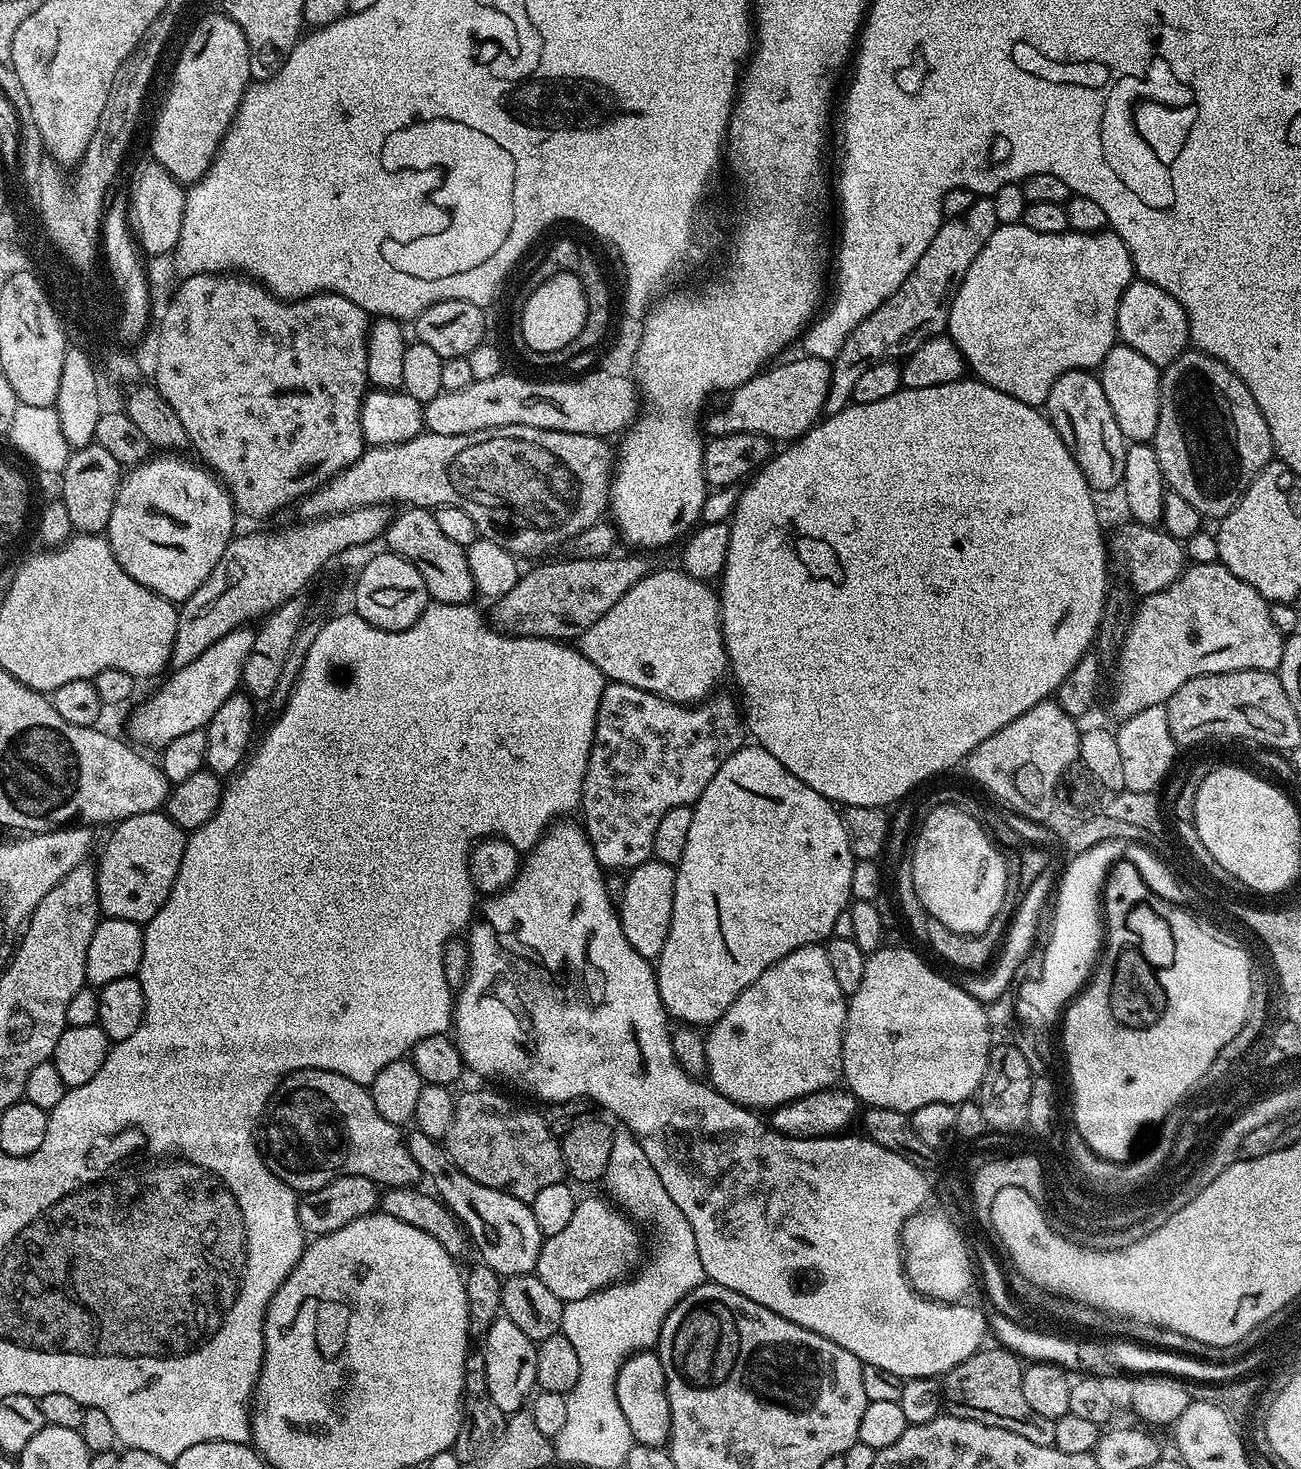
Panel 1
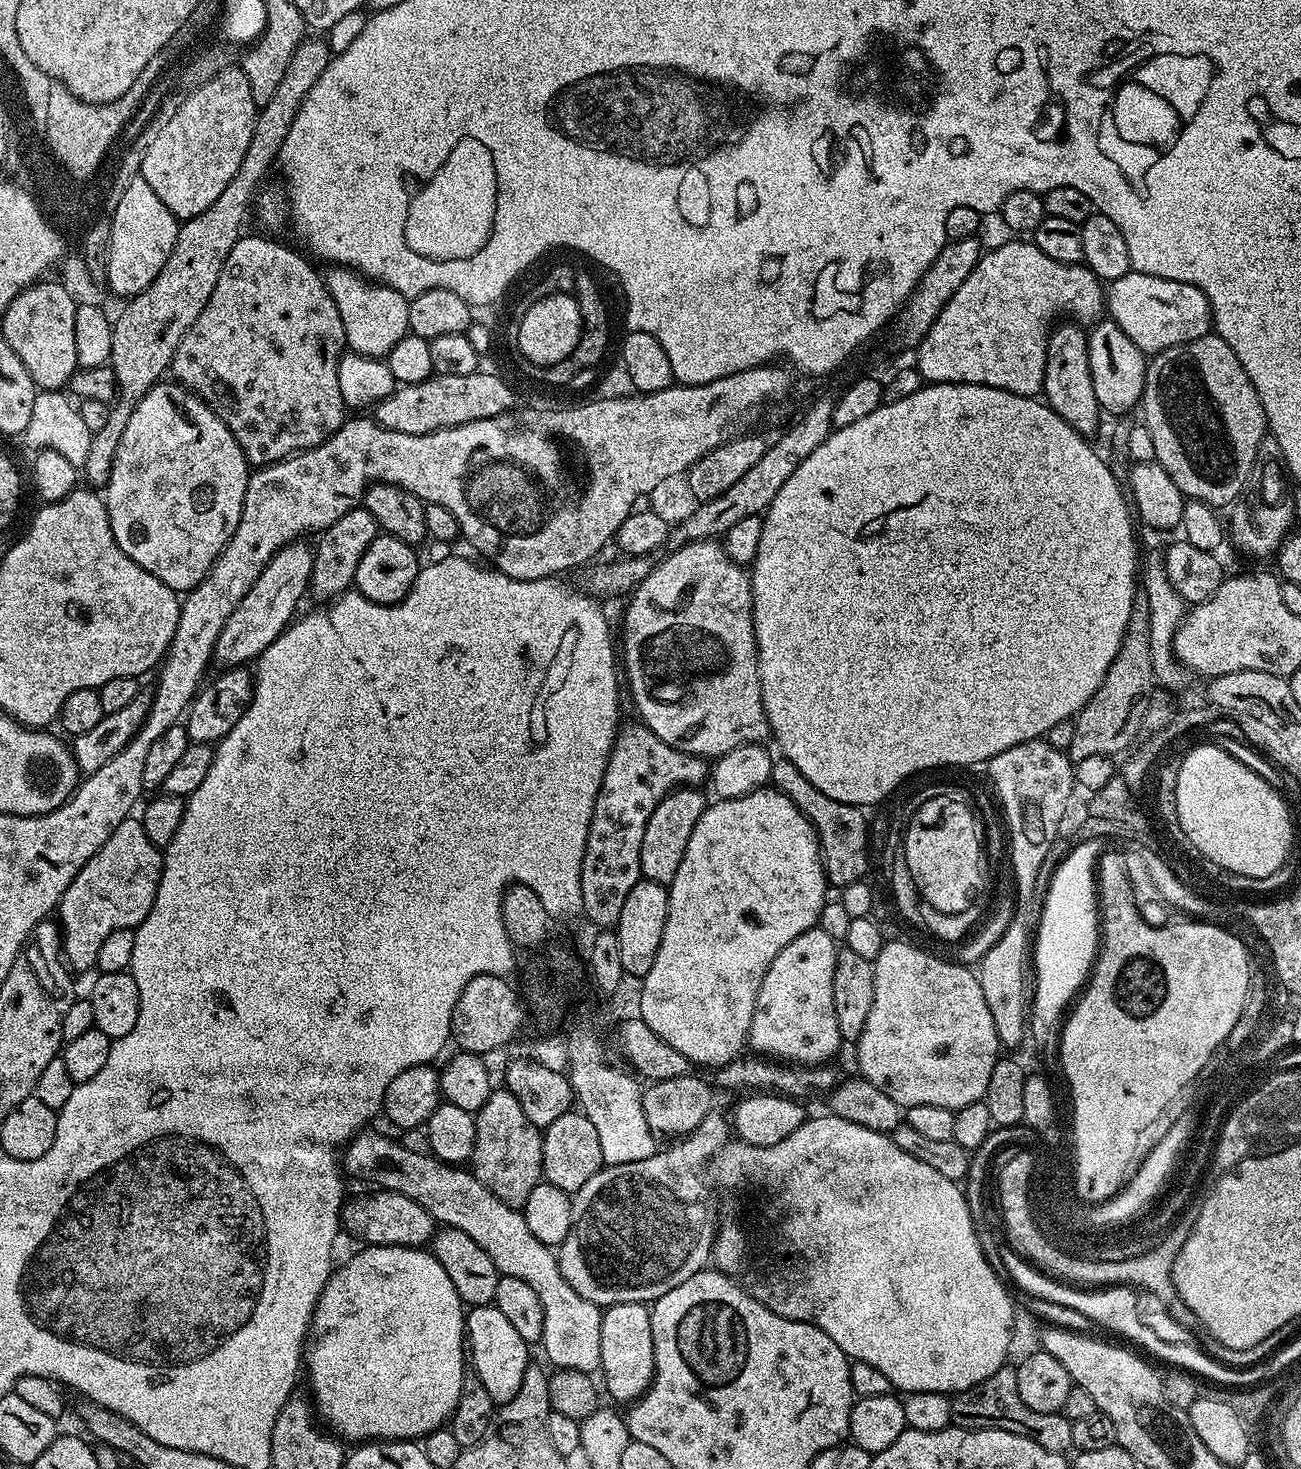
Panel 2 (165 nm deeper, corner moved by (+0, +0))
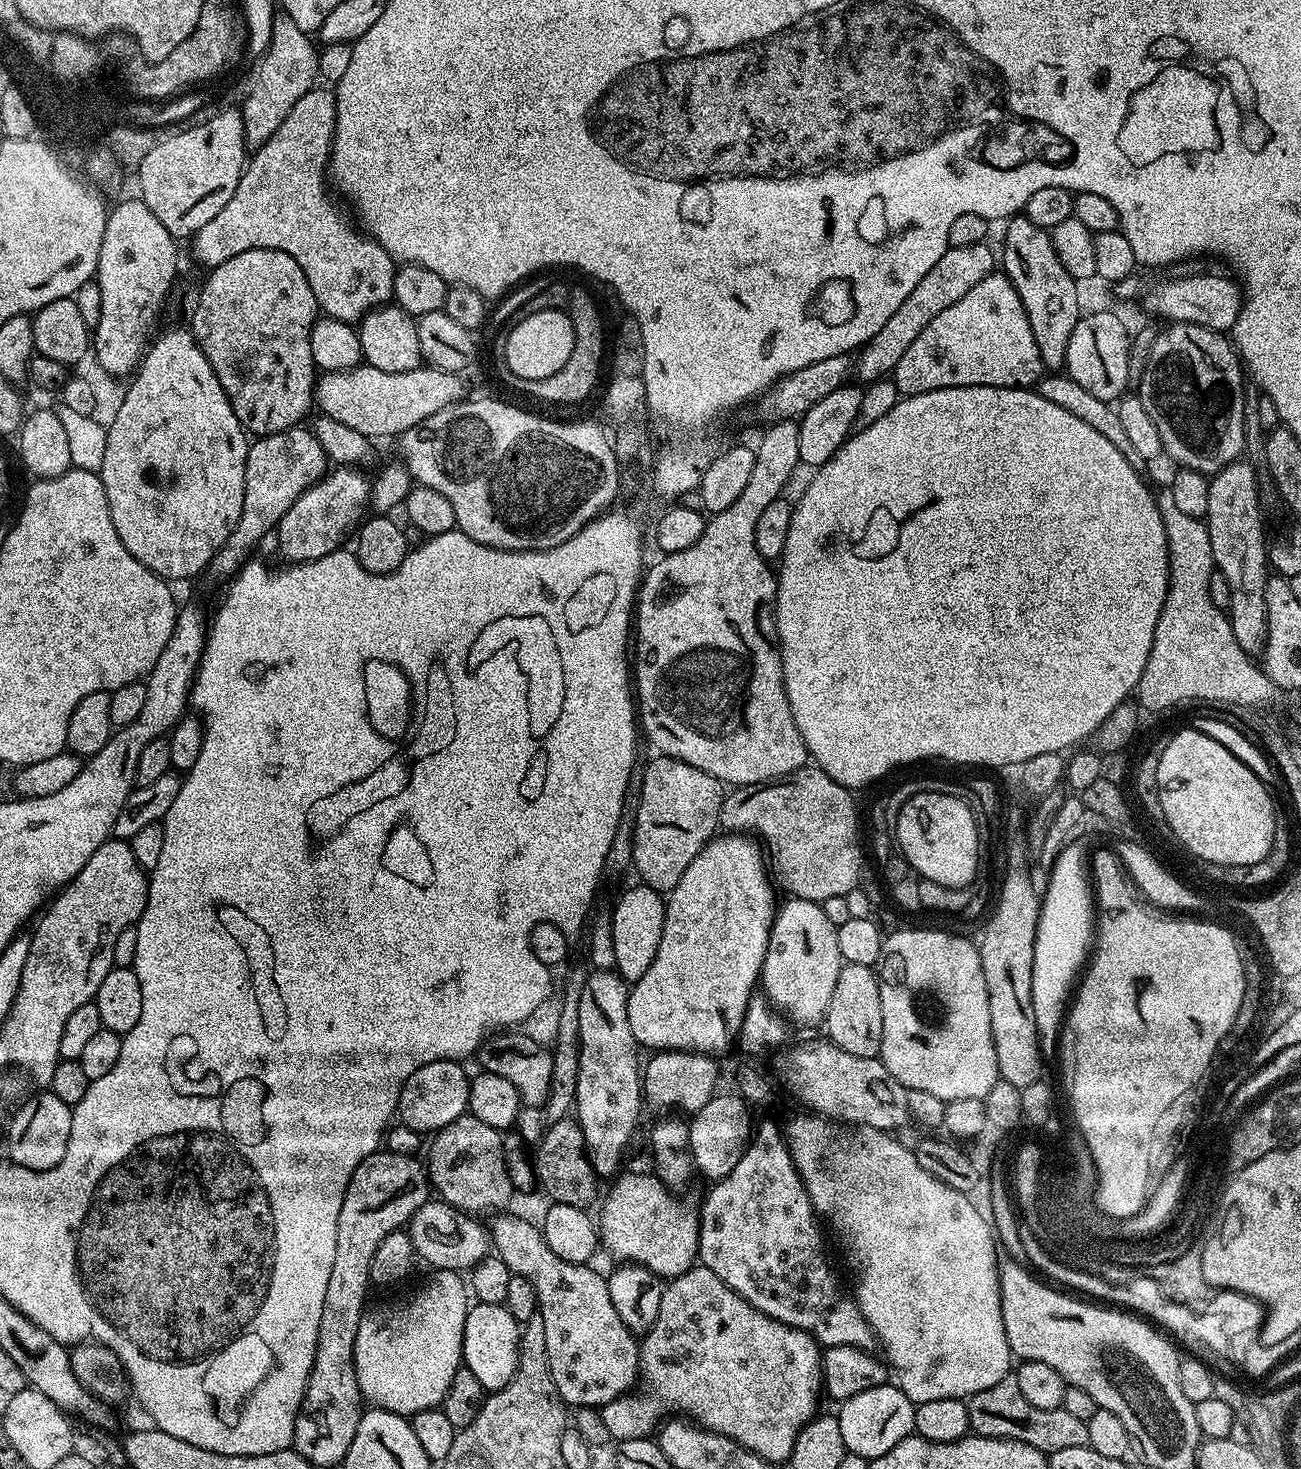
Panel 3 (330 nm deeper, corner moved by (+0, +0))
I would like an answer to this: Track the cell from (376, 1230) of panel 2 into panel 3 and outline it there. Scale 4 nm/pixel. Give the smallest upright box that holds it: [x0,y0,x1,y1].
[406,1198,490,1273]

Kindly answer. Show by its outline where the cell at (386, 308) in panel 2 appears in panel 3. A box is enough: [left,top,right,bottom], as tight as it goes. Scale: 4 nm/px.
[190,86,398,326]

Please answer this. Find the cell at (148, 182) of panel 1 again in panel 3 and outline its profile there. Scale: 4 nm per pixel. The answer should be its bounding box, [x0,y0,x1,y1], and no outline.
[90,198,177,377]

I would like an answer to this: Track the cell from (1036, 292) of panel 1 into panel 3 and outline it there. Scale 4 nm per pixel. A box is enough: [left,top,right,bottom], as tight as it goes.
[894,270,1045,397]

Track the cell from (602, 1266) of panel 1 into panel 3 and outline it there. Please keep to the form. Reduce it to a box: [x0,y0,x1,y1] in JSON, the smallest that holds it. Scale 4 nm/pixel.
[598,1172,700,1278]

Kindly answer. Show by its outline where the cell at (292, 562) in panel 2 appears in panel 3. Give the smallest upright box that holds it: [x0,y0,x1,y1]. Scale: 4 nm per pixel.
[274,466,370,564]

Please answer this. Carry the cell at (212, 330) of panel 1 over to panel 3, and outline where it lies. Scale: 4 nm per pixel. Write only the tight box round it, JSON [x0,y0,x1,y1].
[190,248,318,438]

